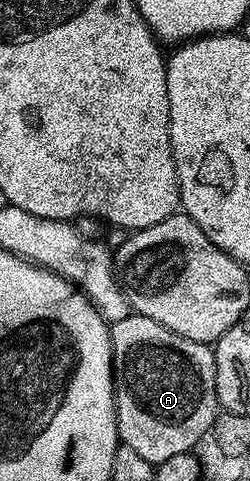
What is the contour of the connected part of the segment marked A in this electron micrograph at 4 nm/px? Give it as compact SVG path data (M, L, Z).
M129 314L118 323L111 325L112 333L112 388L116 391L116 435L119 443L130 447L144 458L146 462L157 465L166 462L166 458L175 458L178 454L186 454L195 449L195 444L205 435L211 433L212 426L218 415L218 401L216 398L216 354L209 345L190 342L190 338L182 338L182 334L174 334L174 330L166 330L154 318Z

